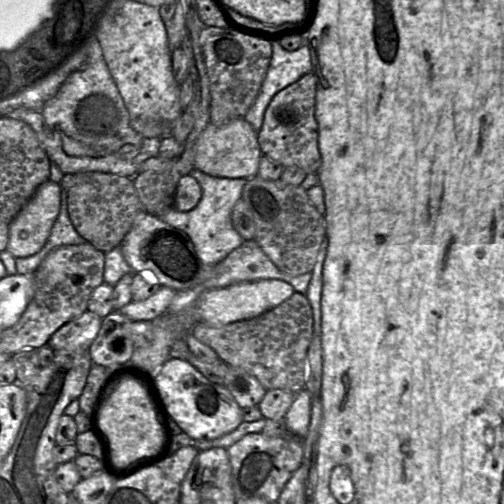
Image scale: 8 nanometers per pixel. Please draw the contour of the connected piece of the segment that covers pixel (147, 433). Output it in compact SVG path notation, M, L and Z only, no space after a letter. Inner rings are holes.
M138 378L121 379L110 397L98 406L96 420L109 439L111 459L117 467L125 467L154 455L161 447L163 430L145 385Z

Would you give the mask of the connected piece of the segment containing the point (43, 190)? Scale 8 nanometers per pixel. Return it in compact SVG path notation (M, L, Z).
M47 179L9 225L6 251L14 258L38 253L45 245L60 208L61 186Z

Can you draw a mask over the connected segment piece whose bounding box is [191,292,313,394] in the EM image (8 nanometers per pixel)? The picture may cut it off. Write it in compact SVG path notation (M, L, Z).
M295 292L277 307L252 319L221 327L197 323L191 334L213 349L227 365L242 368L256 377L267 391L281 389L296 394L305 388L307 352L313 338L313 313L303 294Z

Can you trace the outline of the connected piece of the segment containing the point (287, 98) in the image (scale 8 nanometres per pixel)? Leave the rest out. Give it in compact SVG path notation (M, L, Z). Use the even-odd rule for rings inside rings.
M313 71L277 92L268 104L258 143L263 156L283 167L297 166L307 174L317 174L321 165L318 124L315 119L316 75Z

